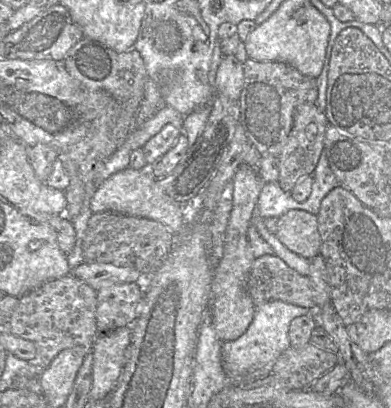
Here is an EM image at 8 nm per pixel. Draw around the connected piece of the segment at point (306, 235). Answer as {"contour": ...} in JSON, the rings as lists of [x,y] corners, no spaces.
{"contour":[[[291,209],[278,218],[275,235],[290,251],[305,259],[320,254],[321,237],[317,215],[301,209]]]}

